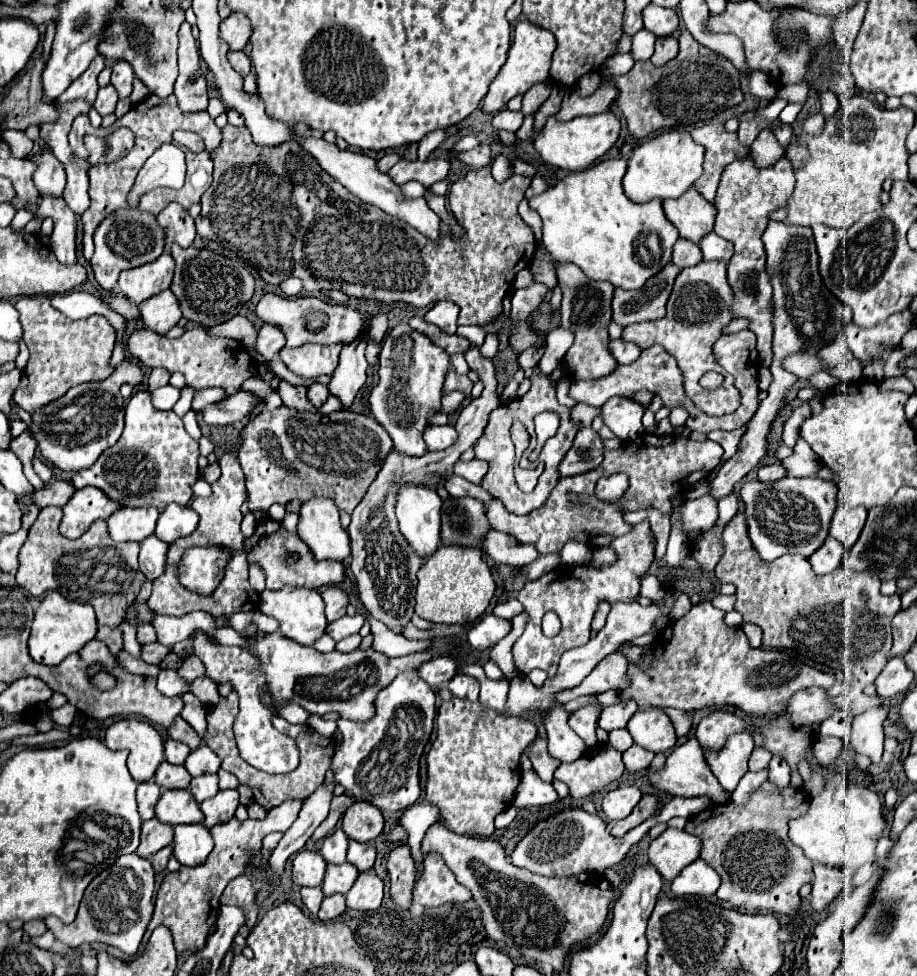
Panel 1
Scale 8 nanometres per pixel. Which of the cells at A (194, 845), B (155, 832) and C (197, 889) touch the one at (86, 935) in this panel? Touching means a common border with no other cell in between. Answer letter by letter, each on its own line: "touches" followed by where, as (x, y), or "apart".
A: apart
B: touches (141, 856)
C: touches (152, 910)

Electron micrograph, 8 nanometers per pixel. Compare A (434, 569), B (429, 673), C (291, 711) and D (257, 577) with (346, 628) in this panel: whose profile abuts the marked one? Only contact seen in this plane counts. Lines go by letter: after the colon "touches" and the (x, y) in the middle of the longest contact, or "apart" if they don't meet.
A: apart
B: apart
C: apart
D: apart

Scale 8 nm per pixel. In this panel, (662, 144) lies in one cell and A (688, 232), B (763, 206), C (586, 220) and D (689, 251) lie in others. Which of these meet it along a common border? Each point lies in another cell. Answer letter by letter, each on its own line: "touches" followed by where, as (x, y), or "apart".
A: touches (678, 196)
B: apart
C: touches (628, 196)
D: apart

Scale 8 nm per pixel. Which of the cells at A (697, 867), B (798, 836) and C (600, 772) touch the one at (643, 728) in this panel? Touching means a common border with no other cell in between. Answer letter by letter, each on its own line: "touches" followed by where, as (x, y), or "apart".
A: apart
B: apart
C: apart

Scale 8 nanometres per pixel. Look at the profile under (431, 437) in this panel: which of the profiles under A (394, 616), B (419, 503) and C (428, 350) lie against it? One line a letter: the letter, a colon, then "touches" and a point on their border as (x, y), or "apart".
A: touches (449, 445)
B: apart
C: touches (423, 438)

